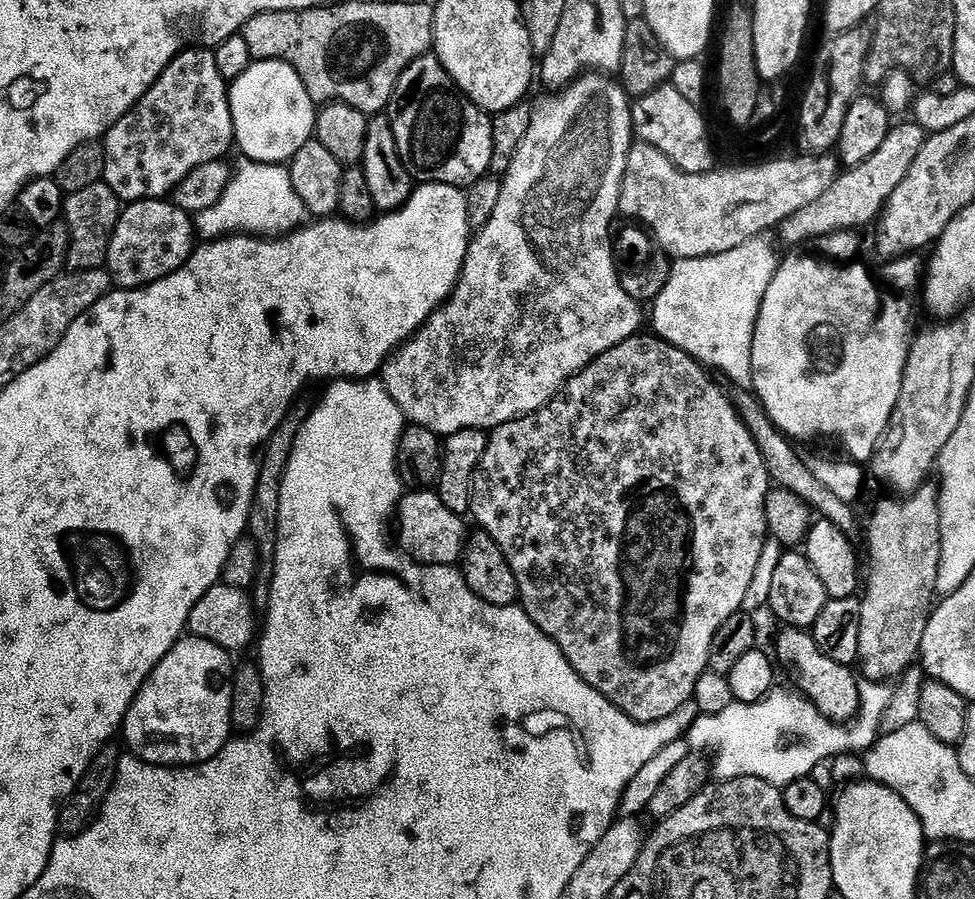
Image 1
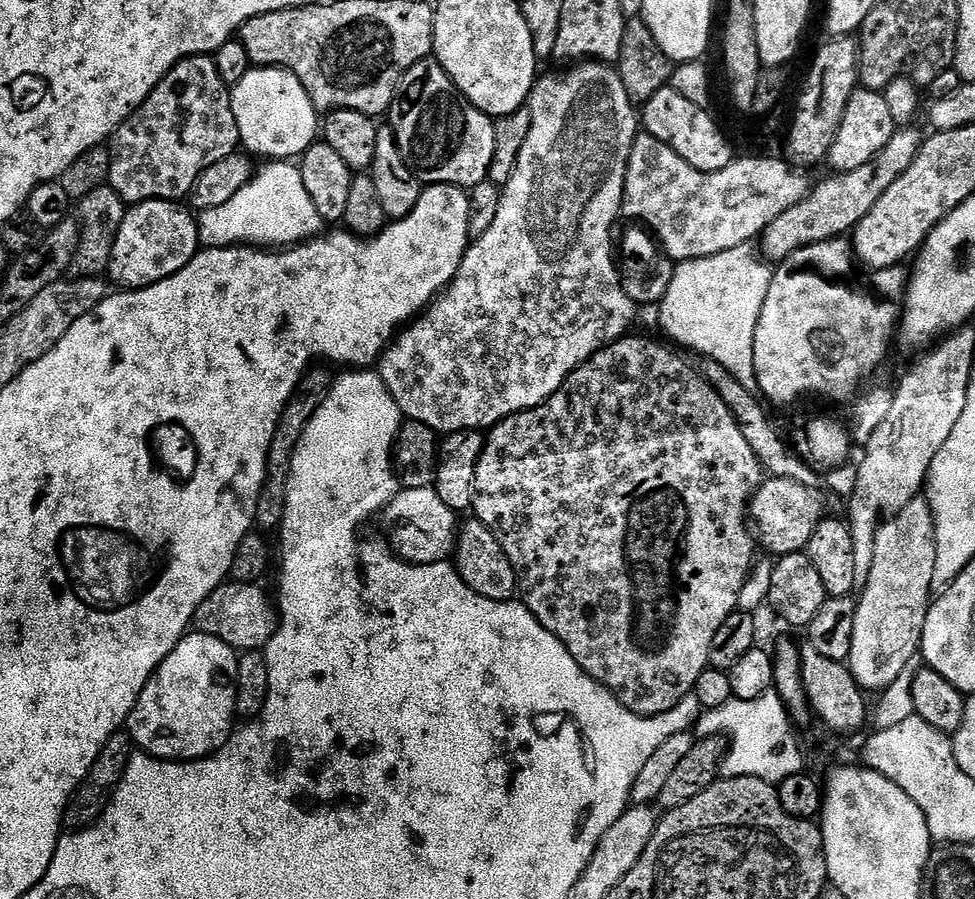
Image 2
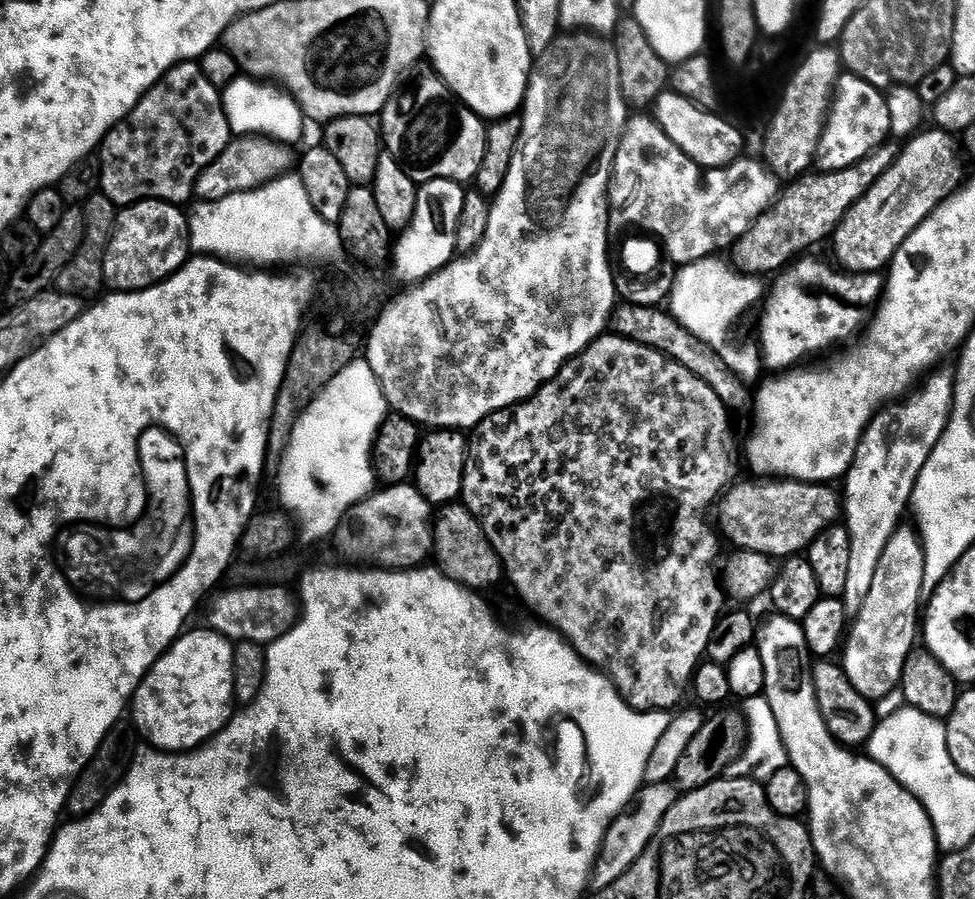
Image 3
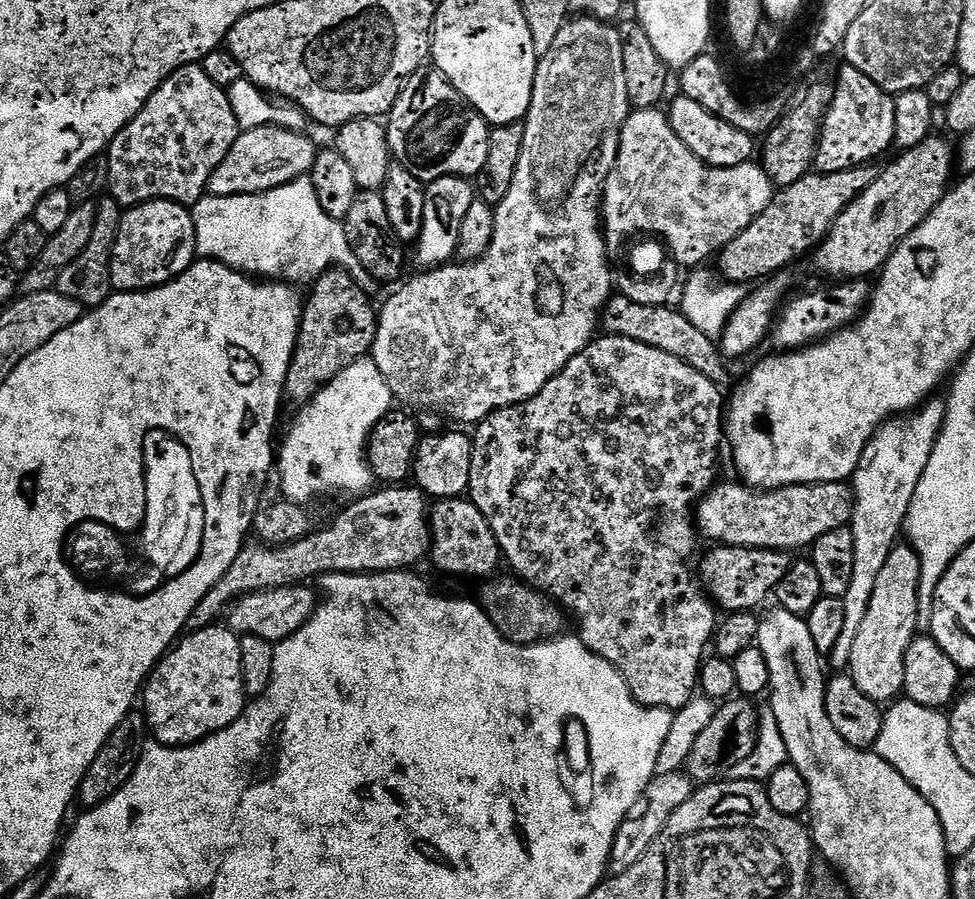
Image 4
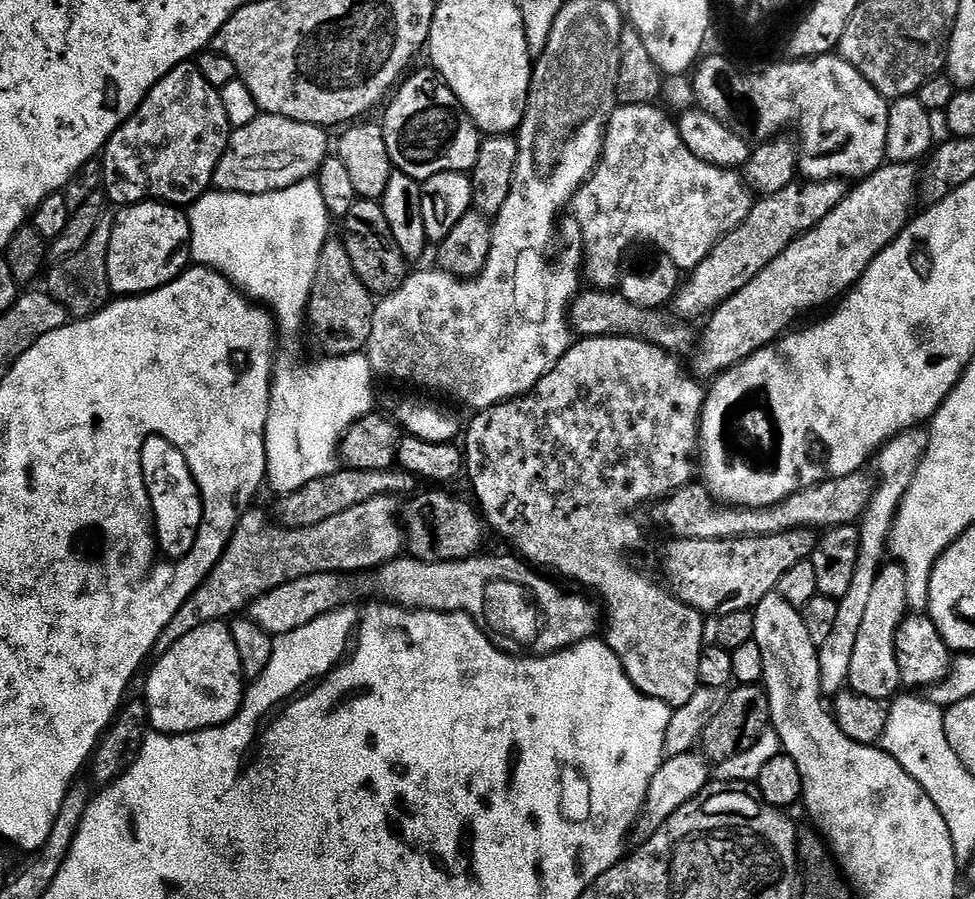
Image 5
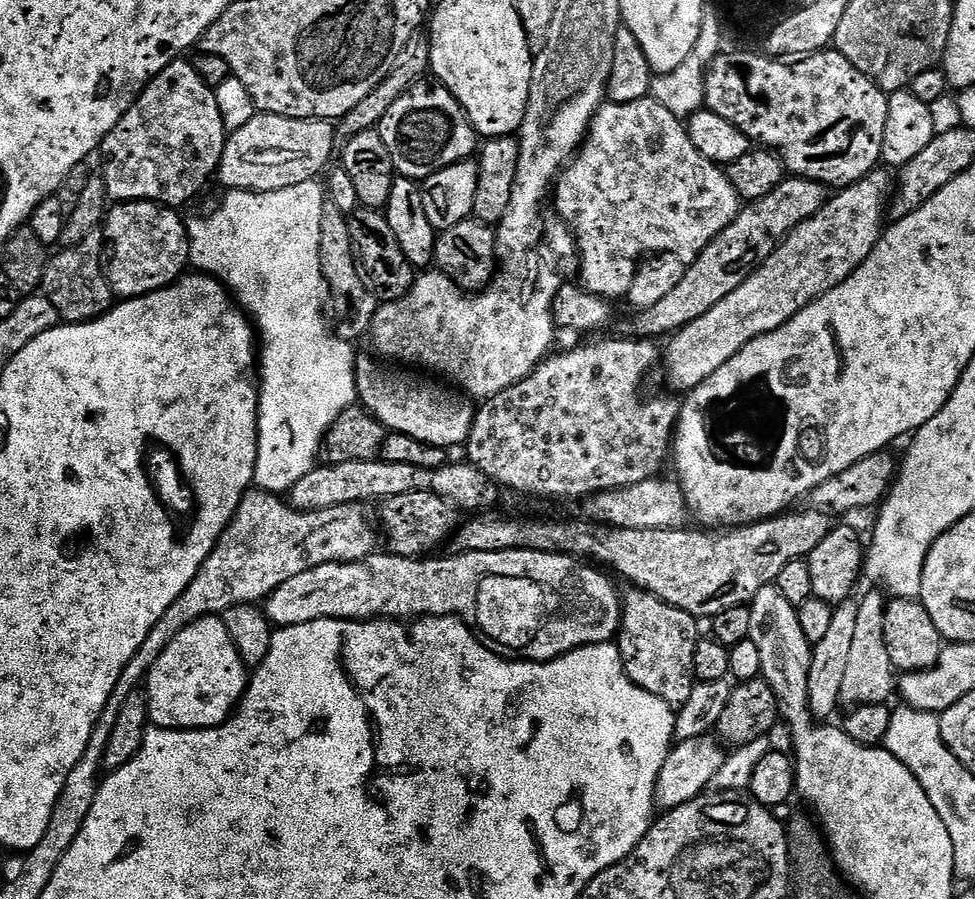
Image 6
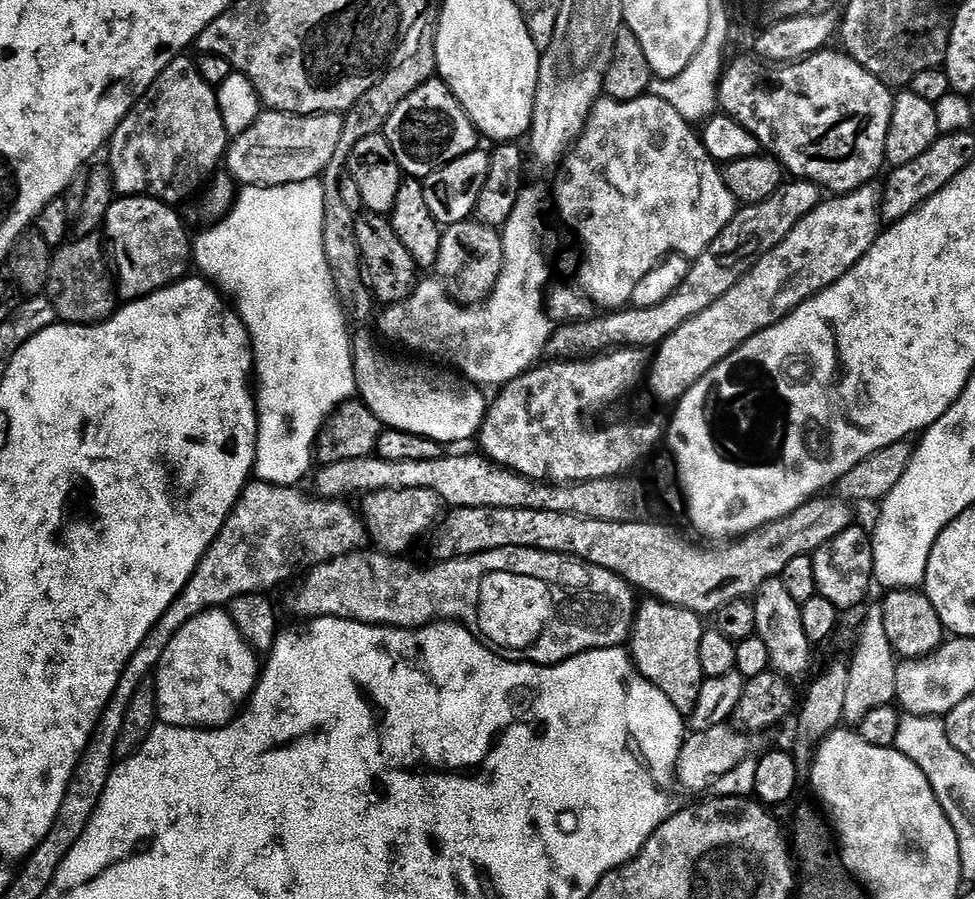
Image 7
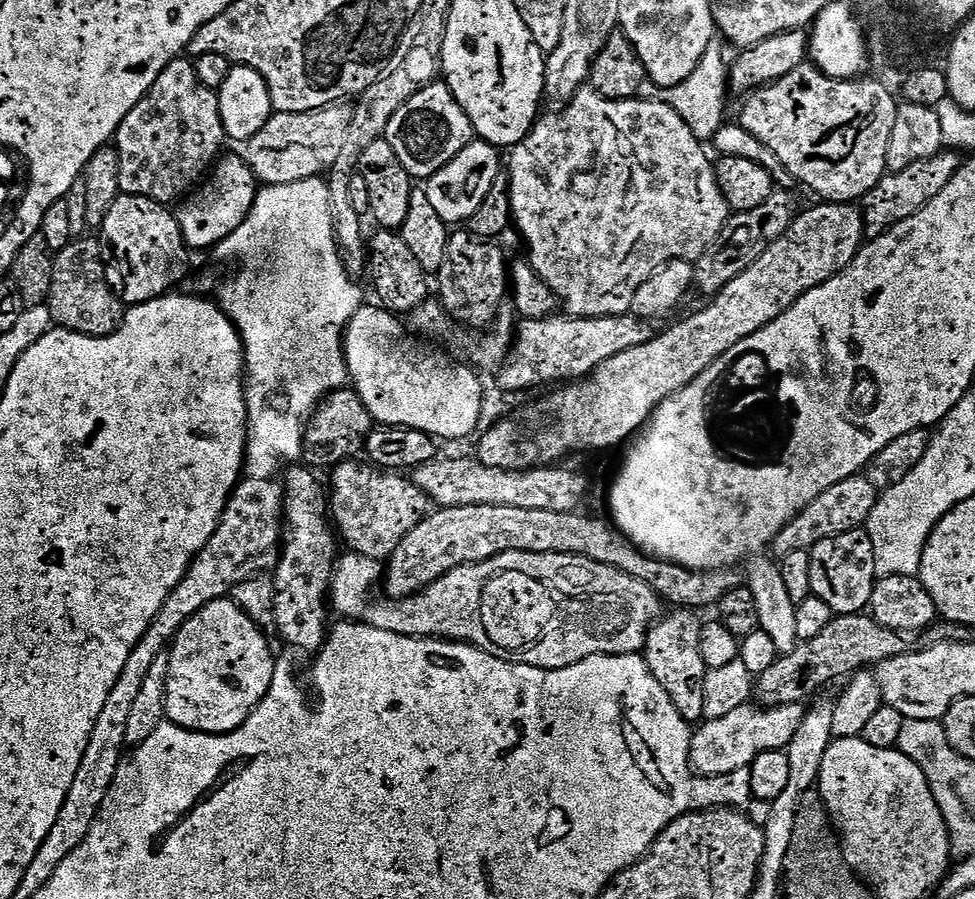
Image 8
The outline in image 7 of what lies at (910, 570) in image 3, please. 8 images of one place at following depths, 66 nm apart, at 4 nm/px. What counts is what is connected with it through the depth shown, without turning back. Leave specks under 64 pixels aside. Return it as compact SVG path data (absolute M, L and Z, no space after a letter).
M873 606L864 620L864 629L860 632L856 653L848 664L850 682L846 685L846 702L842 719L845 725L858 726L862 718L870 714L870 710L878 710L882 706L893 703L896 695L897 663L892 643L886 638L886 626L882 622L882 614L879 607Z

